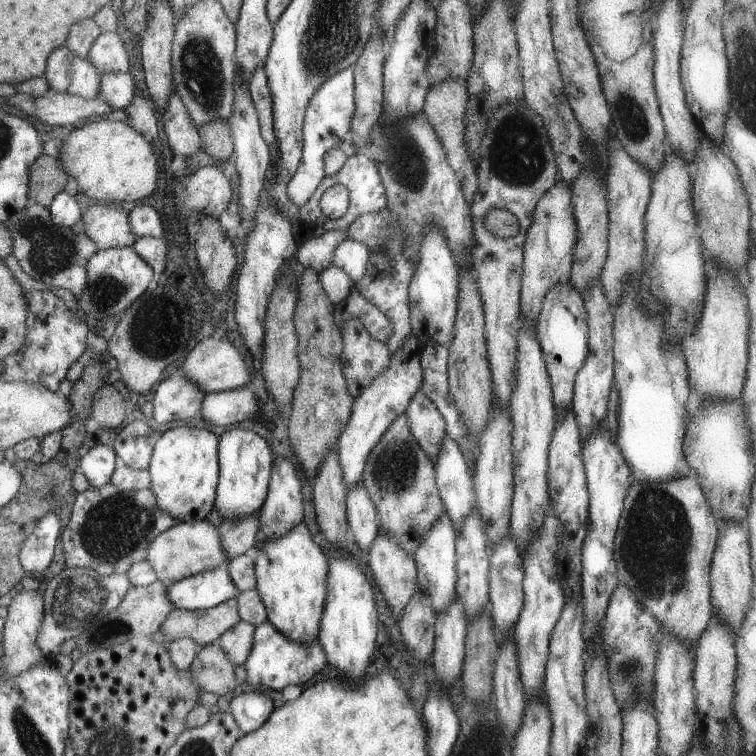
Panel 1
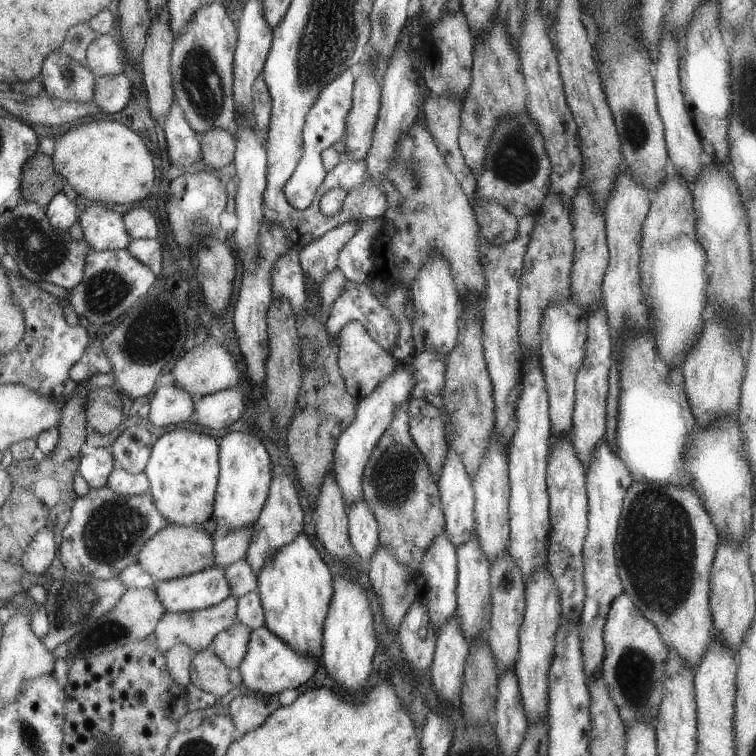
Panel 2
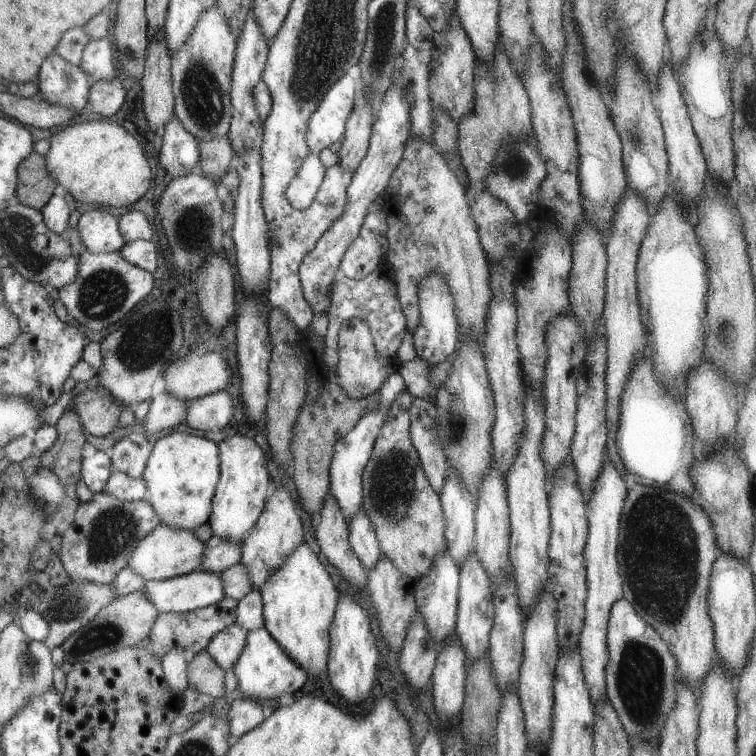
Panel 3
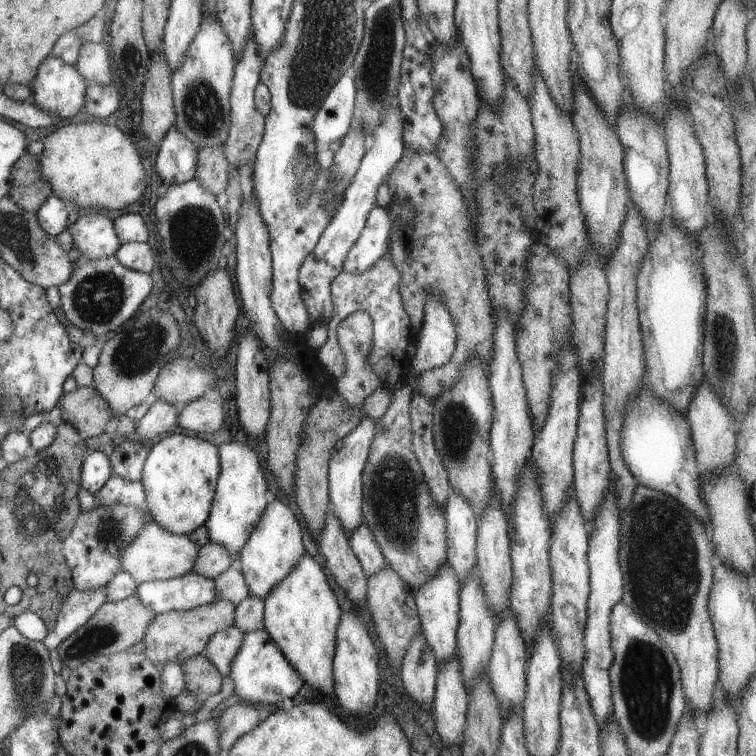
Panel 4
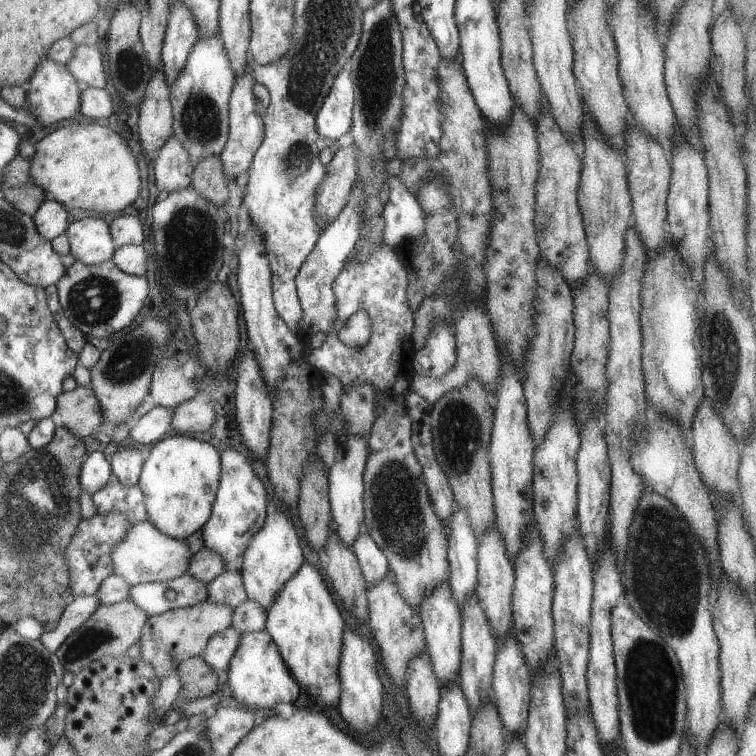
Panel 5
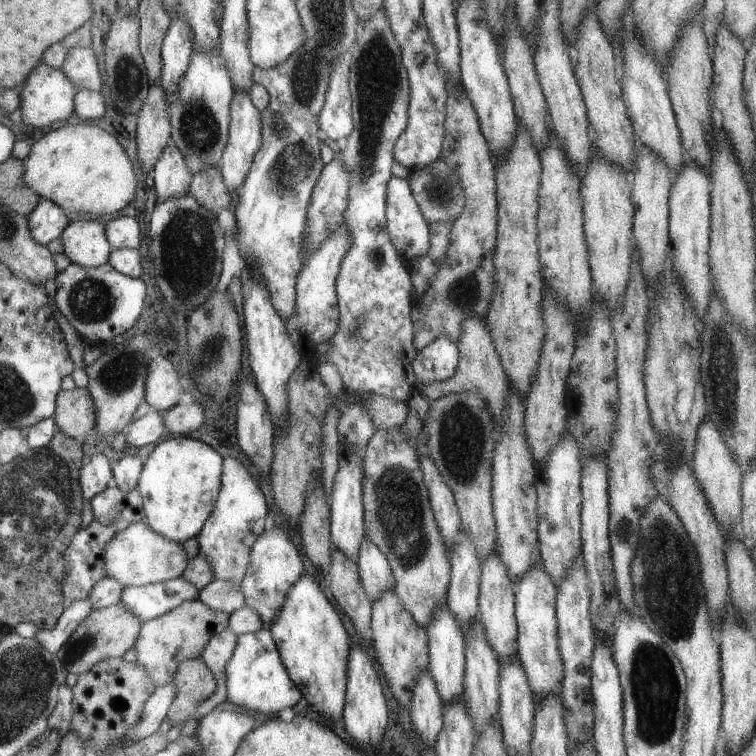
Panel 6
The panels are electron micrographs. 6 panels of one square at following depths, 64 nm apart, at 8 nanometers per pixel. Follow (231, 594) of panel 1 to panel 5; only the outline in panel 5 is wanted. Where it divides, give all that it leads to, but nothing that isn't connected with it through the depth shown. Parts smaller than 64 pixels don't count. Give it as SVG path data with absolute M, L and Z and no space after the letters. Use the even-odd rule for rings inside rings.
M183 574L169 582L137 584L129 588L129 598L149 618L159 616L177 608L191 608L207 600L207 586L197 578Z

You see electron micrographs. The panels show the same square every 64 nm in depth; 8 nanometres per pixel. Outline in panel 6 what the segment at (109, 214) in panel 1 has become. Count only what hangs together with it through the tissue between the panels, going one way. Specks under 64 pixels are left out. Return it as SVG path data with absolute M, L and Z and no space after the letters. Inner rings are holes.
M101 220L71 222L63 228L59 238L63 242L63 254L71 260L71 264L91 270L109 262L111 244L107 240L105 224Z

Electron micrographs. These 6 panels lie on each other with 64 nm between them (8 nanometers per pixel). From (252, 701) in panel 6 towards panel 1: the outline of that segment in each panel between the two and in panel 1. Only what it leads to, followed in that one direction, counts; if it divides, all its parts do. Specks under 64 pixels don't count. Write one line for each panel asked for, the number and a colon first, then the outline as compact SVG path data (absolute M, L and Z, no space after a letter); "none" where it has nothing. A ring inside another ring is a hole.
1: M263 620L255 632L253 632L253 646L243 662L243 668L247 670L247 684L261 686L263 690L281 692L287 686L301 686L305 684L319 668L325 668L325 652L323 642L297 642L283 632L279 632L269 620Z
2: M265 624L257 630L251 630L249 636L249 646L245 650L245 656L241 660L241 664L237 666L237 670L241 672L241 684L251 690L257 692L261 696L277 696L287 688L297 690L301 684L305 684L313 672L317 668L315 656L303 656L297 650L293 650L289 644L285 644L279 636L275 636Z
3: M265 628L247 632L245 646L233 664L233 674L235 674L239 690L245 694L245 698L269 700L269 702L279 700L279 696L283 696L283 694L293 696L307 680L307 672L301 666L297 666L297 662L291 660L289 652Z
4: M249 632L231 662L229 678L235 684L235 694L247 704L261 704L261 706L275 706L283 698L295 698L297 690L303 686L301 674L289 664L289 660L281 654L275 640L269 632Z
5: M265 628L261 632L245 632L239 636L239 646L229 660L225 682L231 690L231 698L257 710L271 710L279 702L293 704L301 692L299 682L291 674L289 666L279 654L277 644L271 640L271 634Z

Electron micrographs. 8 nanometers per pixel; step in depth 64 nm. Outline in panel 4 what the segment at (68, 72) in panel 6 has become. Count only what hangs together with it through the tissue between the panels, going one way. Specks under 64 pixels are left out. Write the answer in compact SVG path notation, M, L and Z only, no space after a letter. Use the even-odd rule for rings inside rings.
M107 42L101 44L83 44L79 50L79 56L75 60L77 72L93 86L109 86L115 82L113 68L111 68L111 52L107 48Z

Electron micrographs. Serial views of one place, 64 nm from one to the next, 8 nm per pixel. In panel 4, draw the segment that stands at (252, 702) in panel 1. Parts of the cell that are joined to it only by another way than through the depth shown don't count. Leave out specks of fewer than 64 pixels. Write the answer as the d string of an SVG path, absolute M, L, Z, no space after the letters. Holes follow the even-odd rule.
M247 702L233 704L221 712L221 716L217 718L217 724L219 724L221 750L231 750L241 736L245 736L247 732L257 728L255 726L257 724L257 710Z

